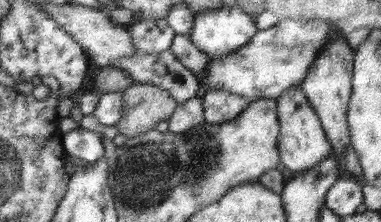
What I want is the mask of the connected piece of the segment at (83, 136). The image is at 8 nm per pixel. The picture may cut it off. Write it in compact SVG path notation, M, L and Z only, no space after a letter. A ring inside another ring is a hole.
M81 126L64 135L63 145L70 159L74 161L82 159L96 164L104 156L102 136L96 131L83 129Z

